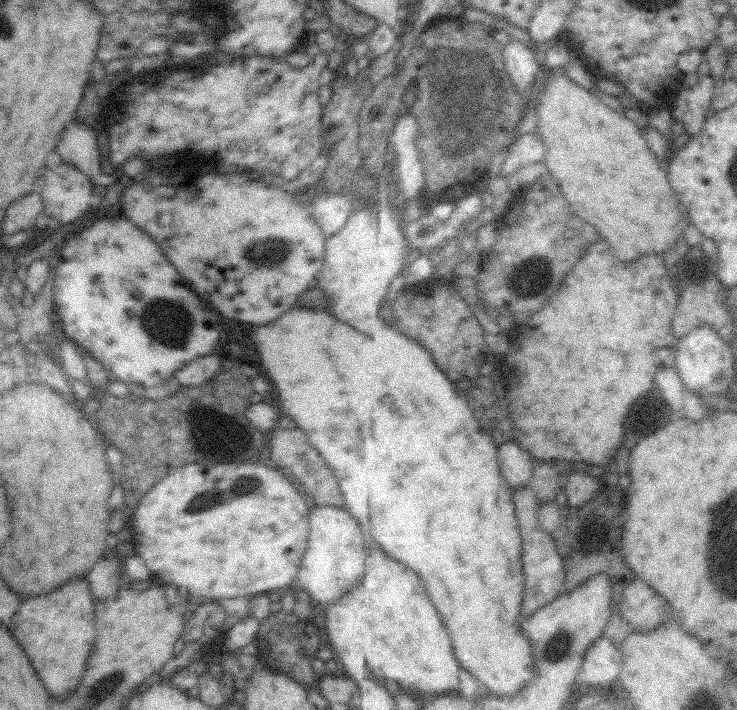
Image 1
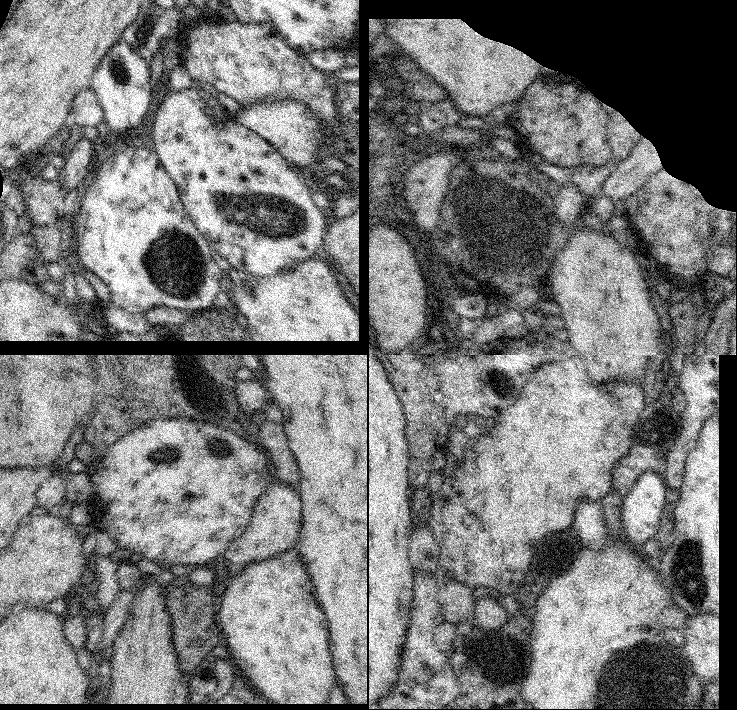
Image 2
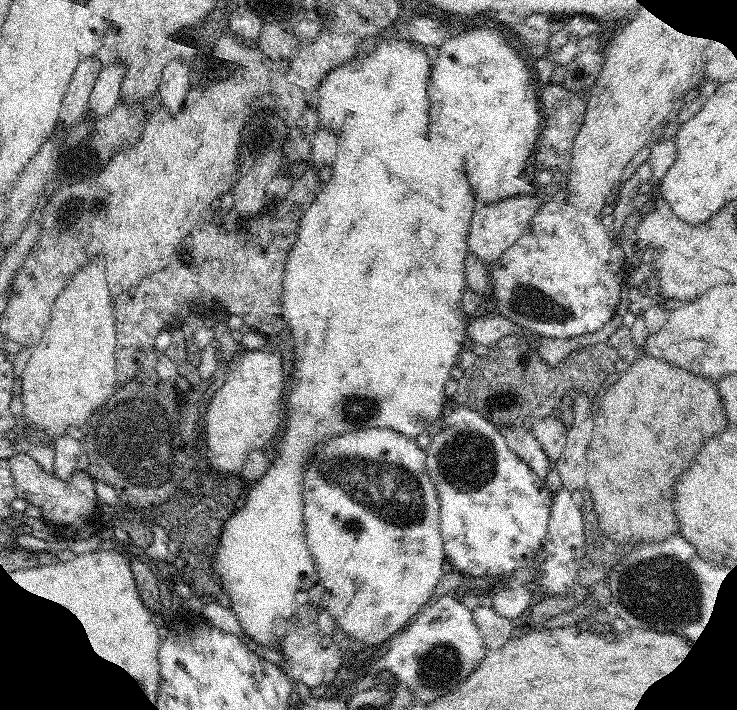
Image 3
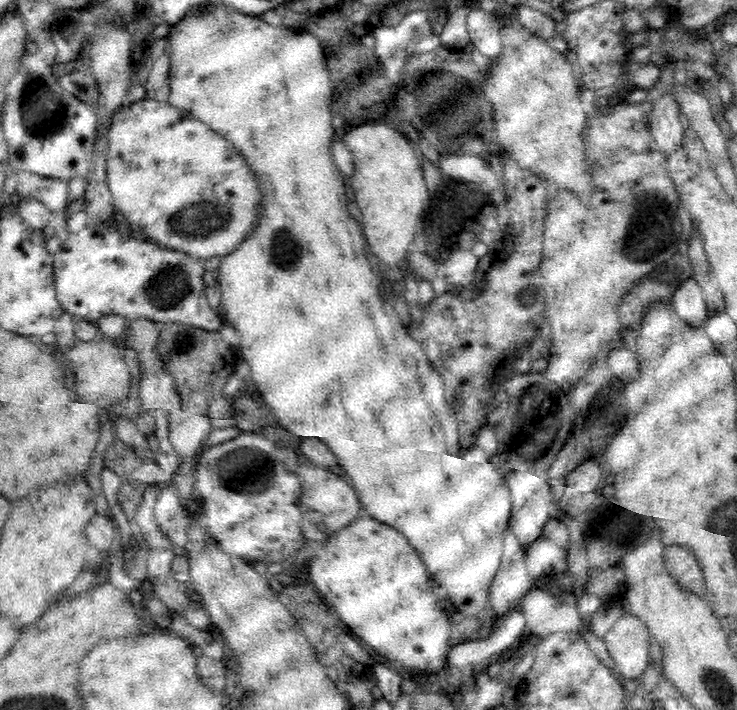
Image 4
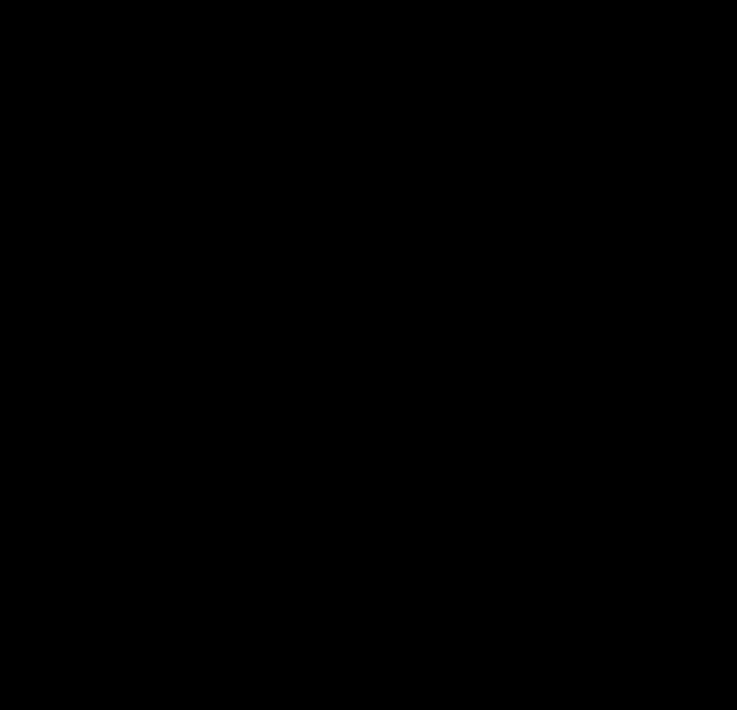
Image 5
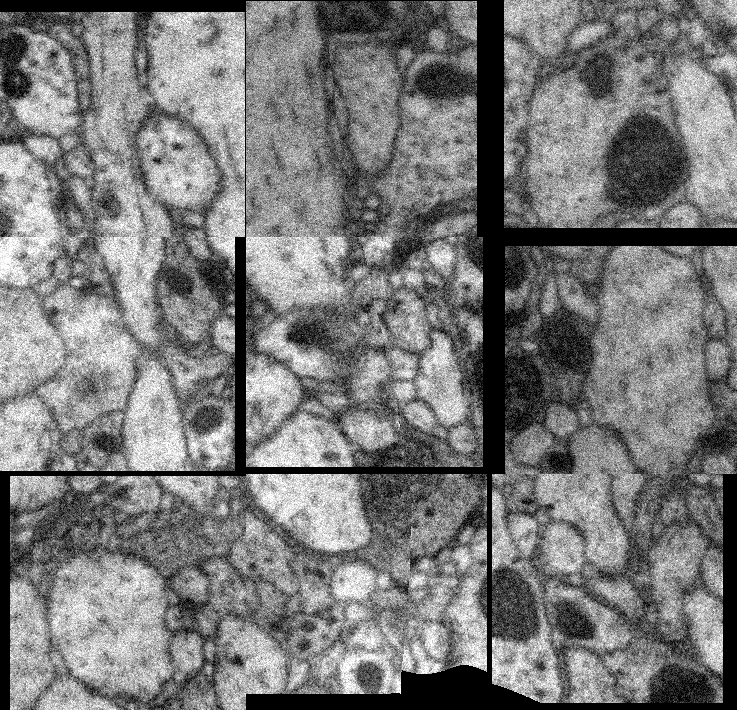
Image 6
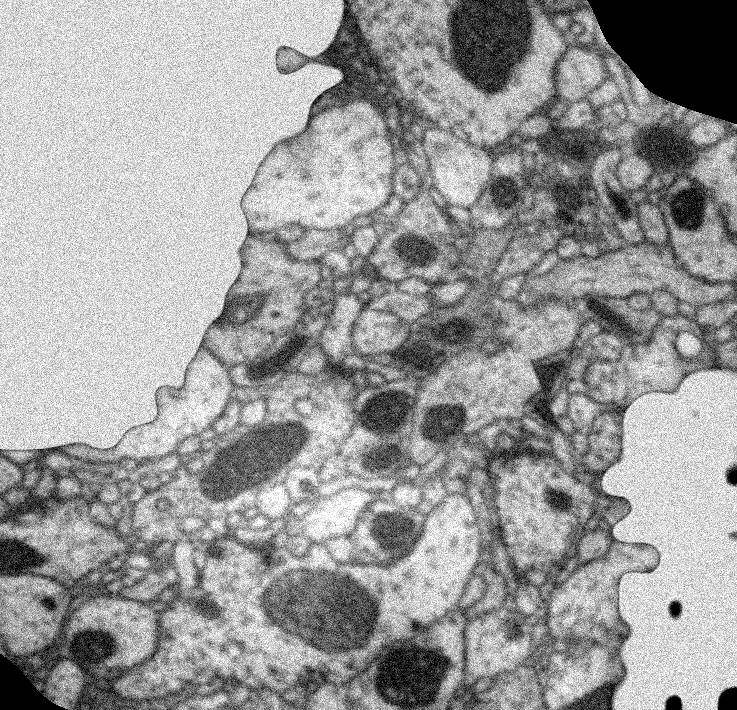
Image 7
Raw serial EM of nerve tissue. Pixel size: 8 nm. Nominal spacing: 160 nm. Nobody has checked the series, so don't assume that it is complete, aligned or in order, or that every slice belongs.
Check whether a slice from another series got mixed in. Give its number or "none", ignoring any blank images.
7

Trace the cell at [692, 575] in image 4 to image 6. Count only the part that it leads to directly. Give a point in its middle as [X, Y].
[625, 483]

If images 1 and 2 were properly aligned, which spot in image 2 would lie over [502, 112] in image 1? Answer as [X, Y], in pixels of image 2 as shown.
[537, 262]

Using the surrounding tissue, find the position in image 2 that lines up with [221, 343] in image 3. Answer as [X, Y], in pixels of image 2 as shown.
[451, 338]

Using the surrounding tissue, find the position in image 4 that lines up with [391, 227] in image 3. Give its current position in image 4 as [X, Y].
[423, 468]

